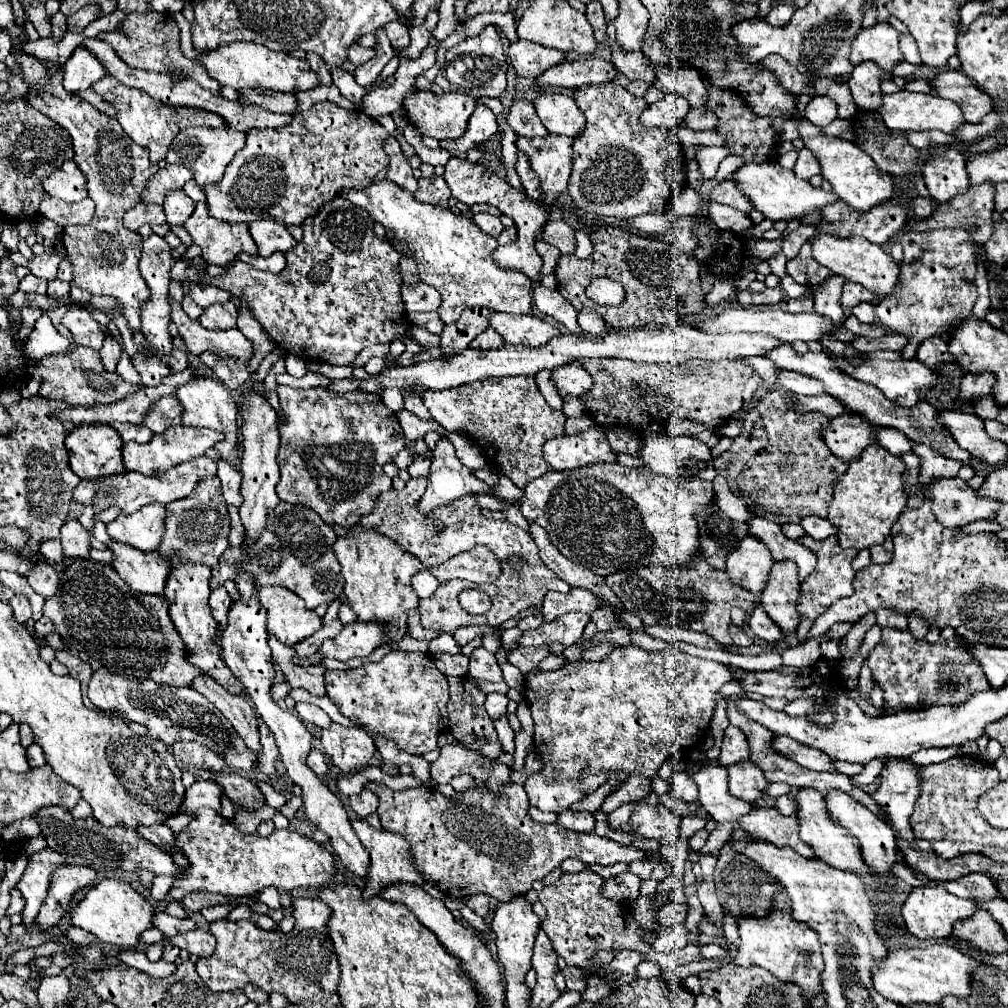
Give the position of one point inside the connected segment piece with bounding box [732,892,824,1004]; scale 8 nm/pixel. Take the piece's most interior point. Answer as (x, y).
(789, 949)

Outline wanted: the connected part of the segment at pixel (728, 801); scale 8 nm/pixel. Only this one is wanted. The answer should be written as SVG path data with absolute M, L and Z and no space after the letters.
M706 766L696 772L694 782L700 790L700 804L718 824L730 824L734 838L748 838L740 826L740 818L752 810L752 804L734 798L728 790L728 770L724 766Z

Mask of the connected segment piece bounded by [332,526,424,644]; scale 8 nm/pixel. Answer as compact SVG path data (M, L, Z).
M354 526L346 538L338 538L332 546L344 574L344 594L360 622L376 622L386 630L386 644L410 638L408 612L418 610L418 596L414 594L410 580L422 570L422 562L410 552L402 550L390 538L376 534L374 530L362 530Z

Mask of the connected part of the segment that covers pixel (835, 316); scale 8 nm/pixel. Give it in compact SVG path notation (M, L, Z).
M832 276L826 284L816 286L814 290L814 312L816 314L826 314L834 324L846 320L842 308L840 308L840 292L844 286L844 278Z

